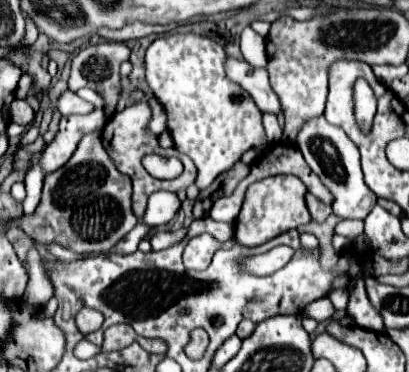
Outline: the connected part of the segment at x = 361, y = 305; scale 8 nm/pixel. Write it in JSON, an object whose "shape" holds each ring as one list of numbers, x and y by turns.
{"shape":[[351,279,348,291,350,291,350,301,348,301,346,311,348,311,348,315,354,317,354,323,362,329,380,333,384,329,384,321,382,321,382,315,372,307,372,303,366,295,364,280]]}

